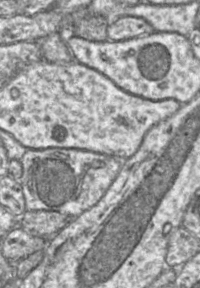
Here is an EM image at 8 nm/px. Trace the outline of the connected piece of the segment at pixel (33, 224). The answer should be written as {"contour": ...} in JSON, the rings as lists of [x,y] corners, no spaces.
{"contour":[[[28,211],[19,218],[19,225],[28,234],[50,240],[71,218],[57,211]]]}

